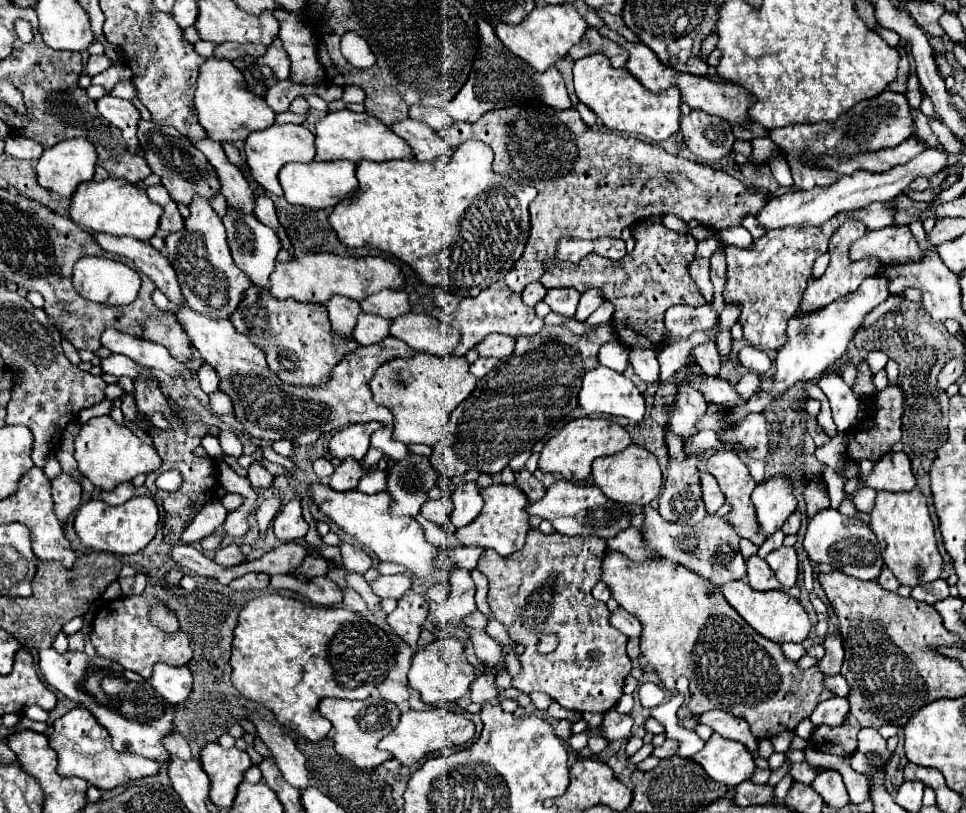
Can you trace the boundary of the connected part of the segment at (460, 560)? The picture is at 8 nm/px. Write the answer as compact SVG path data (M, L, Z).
M454 546L454 548L442 548L438 550L438 560L452 560L458 566L464 566L466 570L472 570L484 550L478 546Z

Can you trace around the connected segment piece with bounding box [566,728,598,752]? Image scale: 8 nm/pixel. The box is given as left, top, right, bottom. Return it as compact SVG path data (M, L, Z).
M598 728L590 730L590 732L582 732L582 734L572 734L572 736L566 740L566 744L570 744L572 750L580 752L580 750L586 746L586 742L588 742L588 738L590 738L592 734L598 734Z

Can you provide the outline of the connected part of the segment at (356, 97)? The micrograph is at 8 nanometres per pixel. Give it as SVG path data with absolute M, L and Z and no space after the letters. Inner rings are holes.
M346 86L344 88L344 96L342 100L348 104L348 102L364 102L364 92L362 88L356 88L356 86Z

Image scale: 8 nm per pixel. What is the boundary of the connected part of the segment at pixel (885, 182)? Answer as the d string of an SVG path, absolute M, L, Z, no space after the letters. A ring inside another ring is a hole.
M928 148L922 154L918 154L916 158L908 160L906 164L898 164L898 166L886 170L886 172L880 172L880 174L854 172L850 176L838 178L832 186L826 186L826 188L798 190L798 192L788 192L780 198L772 198L770 204L766 204L766 208L762 208L758 222L766 230L776 230L776 228L786 228L786 226L802 226L806 222L824 224L826 220L830 220L838 212L858 210L858 208L864 208L872 202L888 202L894 196L900 196L914 178L918 178L918 176L932 178L932 176L936 176L936 174L948 170L948 168L950 168L948 154L942 148Z

